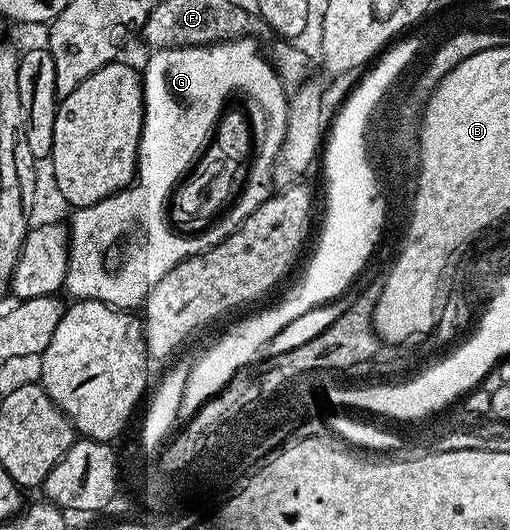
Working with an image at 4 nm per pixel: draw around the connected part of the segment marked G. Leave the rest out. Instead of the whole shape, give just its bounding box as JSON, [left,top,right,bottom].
[65,37,289,310]

